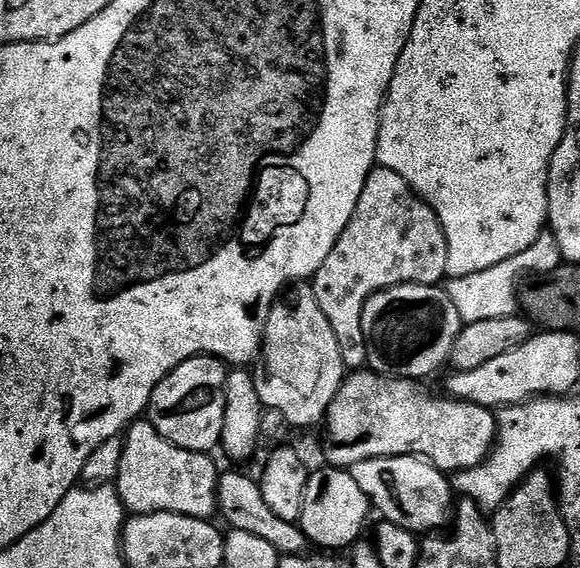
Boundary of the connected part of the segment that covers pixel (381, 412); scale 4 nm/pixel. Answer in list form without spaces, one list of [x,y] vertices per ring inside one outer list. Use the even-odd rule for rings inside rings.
[[[355,371],[344,376],[343,386],[327,409],[327,434],[323,437],[323,457],[327,461],[324,462],[333,469],[350,470],[352,465],[365,459],[421,457],[448,475],[477,467],[490,455],[495,445],[496,414],[480,405],[456,401],[447,395],[434,397],[419,388],[423,387],[414,381],[404,381],[402,377],[385,377],[374,371]]]

